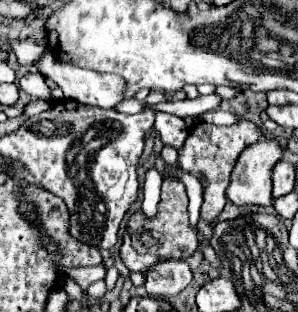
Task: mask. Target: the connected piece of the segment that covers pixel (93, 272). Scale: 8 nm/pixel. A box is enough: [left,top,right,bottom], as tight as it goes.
[58,264,106,290]

